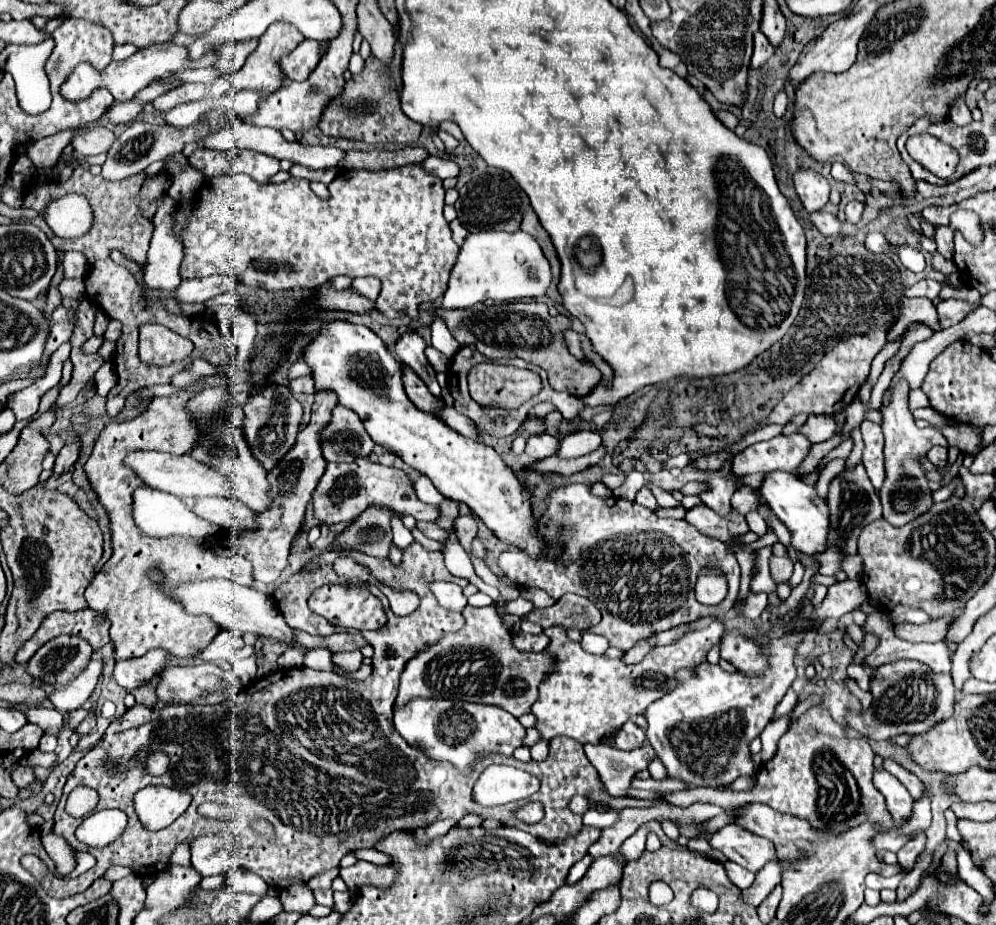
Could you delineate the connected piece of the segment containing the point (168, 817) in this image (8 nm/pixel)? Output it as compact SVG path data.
M146 787L136 793L134 807L148 831L160 831L174 823L190 805L190 795L168 787Z

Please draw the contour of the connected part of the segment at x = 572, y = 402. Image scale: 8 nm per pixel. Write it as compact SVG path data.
M520 358L517 359L516 363L518 366L521 365L526 369L536 371L536 373L542 377L542 391L538 393L538 403L540 403L540 401L550 401L550 403L554 403L554 405L558 407L558 411L564 415L564 419L574 419L574 417L578 415L578 411L584 409L584 405L582 405L580 399L576 399L576 397L572 397L572 395L568 395L568 393L558 393L558 391L550 389L550 385L548 385L548 381L546 381L546 373L544 373L540 367L526 364Z

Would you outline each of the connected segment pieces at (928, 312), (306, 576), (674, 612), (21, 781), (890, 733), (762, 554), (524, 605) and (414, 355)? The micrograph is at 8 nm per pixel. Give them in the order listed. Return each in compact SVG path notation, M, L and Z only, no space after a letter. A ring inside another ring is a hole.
M902 297L900 311L902 311L902 319L898 319L896 325L892 327L892 331L888 331L887 341L896 341L898 337L902 337L902 333L906 333L908 325L912 325L912 323L928 325L934 331L940 329L938 313L936 313L936 307L930 299L906 299L906 297Z
M326 551L326 553L322 553L320 557L318 557L318 569L314 569L314 571L298 571L296 575L292 575L284 585L280 585L276 591L274 591L272 597L276 603L278 609L282 615L284 615L284 619L286 619L286 623L292 629L302 629L302 631L306 631L310 635L322 635L330 636L334 633L345 632L346 629L330 625L324 617L318 617L316 613L312 613L310 609L308 609L308 597L318 589L318 587L322 587L322 585L326 585L326 583L330 583L330 581L342 581L342 577L338 577L334 571L332 571L332 563L330 563L330 557L332 555L340 555L338 551Z
M582 483L560 487L546 497L546 509L542 515L540 533L552 543L564 543L562 563L546 559L530 559L522 551L504 551L500 555L500 567L504 575L522 587L540 587L548 591L554 599L566 593L578 593L594 601L594 605L598 605L598 611L602 613L602 621L594 631L598 635L610 637L610 645L622 651L634 647L638 639L646 639L658 631L672 629L688 621L696 621L702 617L722 619L734 607L734 601L739 593L741 577L739 564L734 561L734 555L726 549L726 545L722 545L718 539L702 535L686 521L662 519L650 513L648 509L642 511L638 503L628 501L626 509L626 503L620 501L618 497L606 497L606 499L596 497ZM702 565L718 565L718 569L722 569L728 577L728 595L722 603L714 607L700 605L694 597L694 581Z
M20 765L20 767L16 767L14 771L12 771L12 781L16 783L16 787L28 787L32 781L36 779L36 775L34 775L34 769L32 767L26 767L26 765Z
M902 659L878 667L870 681L870 693L872 707L862 711L848 711L846 721L854 723L854 729L860 735L876 741L892 739L902 733L914 735L930 729L930 725L936 725L942 721L942 717L946 717L946 713L950 713L956 697L950 675L934 673L928 665L912 659Z
M762 547L762 549L756 551L756 559L758 559L756 569L758 571L756 571L756 575L752 579L752 585L750 585L752 593L774 593L776 591L776 585L770 577L770 569L768 569L768 557L770 555L772 555L770 547Z
M518 597L518 599L510 601L510 603L506 603L506 611L508 611L510 615L518 615L518 617L524 617L524 615L530 613L532 609L534 609L534 605L532 605L528 599L524 599L524 597Z
M412 331L412 333L404 333L398 339L398 343L394 347L394 353L396 353L396 357L400 361L404 361L408 367L412 367L418 373L418 377L426 383L426 387L430 389L430 393L434 397L444 399L442 397L442 389L440 389L440 385L436 381L436 371L428 363L426 355L424 355L424 349L426 349L424 339L416 331Z

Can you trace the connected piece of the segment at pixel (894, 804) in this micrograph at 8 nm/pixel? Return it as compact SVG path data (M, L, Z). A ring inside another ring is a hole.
M874 771L874 785L886 799L886 809L894 819L894 825L900 827L912 817L914 799L910 797L908 789L888 771Z

